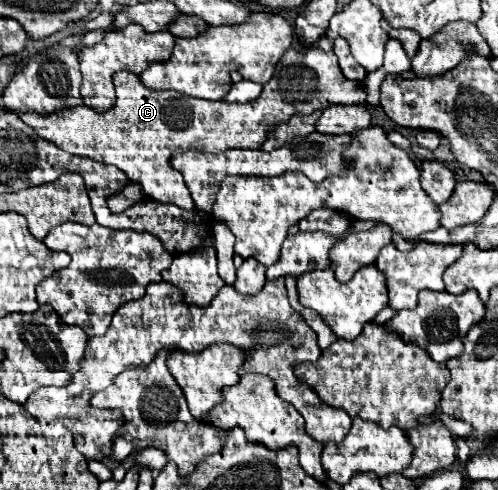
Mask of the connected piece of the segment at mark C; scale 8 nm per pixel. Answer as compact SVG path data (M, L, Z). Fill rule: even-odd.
M316 46L306 50L288 48L280 58L280 64L276 64L272 78L264 84L262 94L244 104L200 100L172 90L152 92L132 72L116 72L114 86L116 104L108 112L76 106L48 116L34 112L18 116L32 126L40 138L54 142L64 152L114 164L126 172L132 182L140 184L146 196L164 204L176 204L184 210L194 204L184 184L184 176L170 164L172 154L186 150L224 152L228 148L260 148L268 138L268 132L294 114L312 114L314 110L324 110L332 104L366 104L364 88L358 82L344 78L336 64L336 54Z

